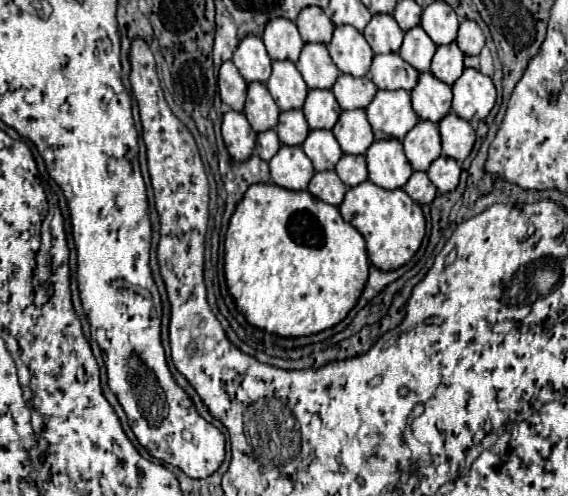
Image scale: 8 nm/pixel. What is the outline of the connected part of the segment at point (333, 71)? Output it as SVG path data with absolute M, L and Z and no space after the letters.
M306 44L296 62L298 72L310 90L332 90L340 70L332 62L324 44Z

